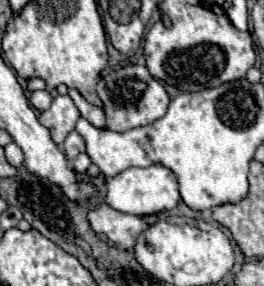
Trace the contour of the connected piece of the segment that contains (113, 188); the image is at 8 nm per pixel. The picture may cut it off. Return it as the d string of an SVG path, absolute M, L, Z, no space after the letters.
M150 165L150 167L144 167L144 169L132 167L128 171L112 177L106 183L106 195L104 195L102 201L106 205L110 205L112 209L118 209L118 211L130 213L130 215L138 215L138 217L170 211L180 203L176 175L162 165Z

